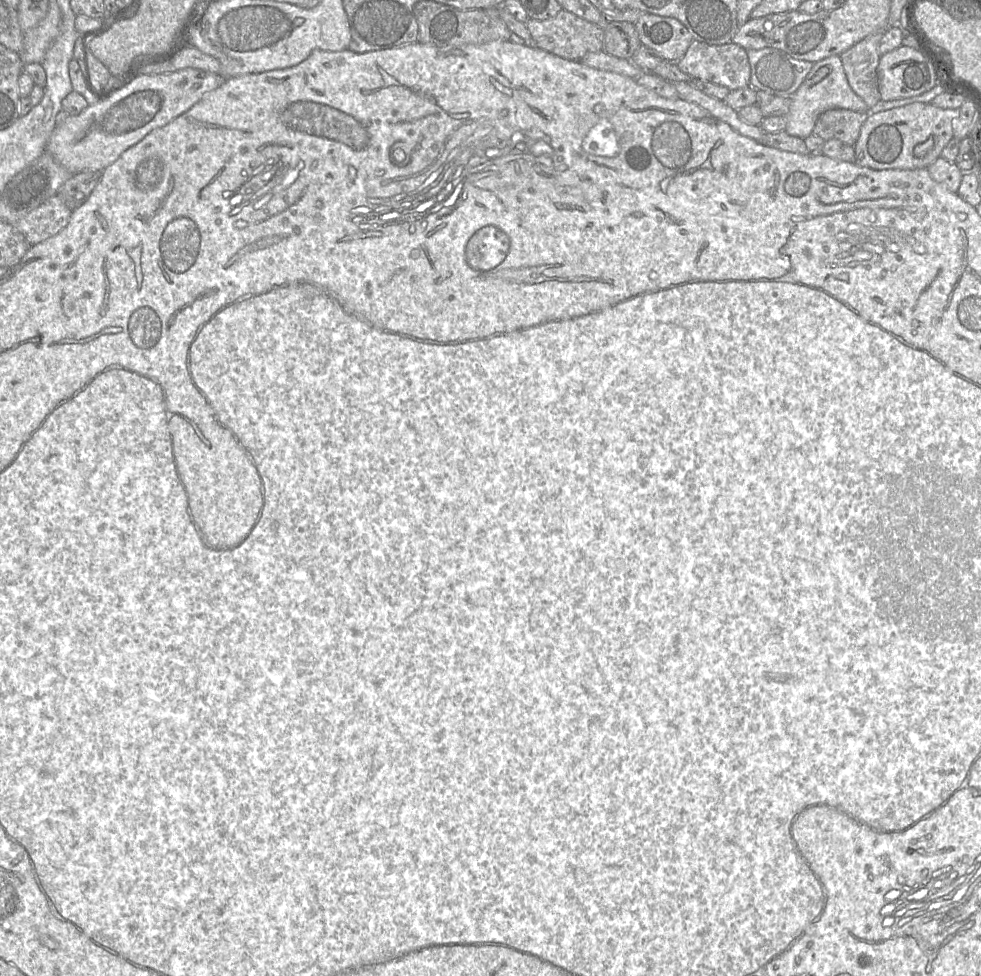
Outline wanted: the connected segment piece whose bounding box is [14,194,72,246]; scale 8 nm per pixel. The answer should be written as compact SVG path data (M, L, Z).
M56 194L29 212L14 226L33 246L55 236L66 227L71 212Z

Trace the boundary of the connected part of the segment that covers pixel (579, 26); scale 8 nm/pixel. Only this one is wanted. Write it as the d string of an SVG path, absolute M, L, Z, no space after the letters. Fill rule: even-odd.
M561 9L561 11L551 19L529 19L526 22L526 26L531 34L531 41L534 46L567 60L579 61L588 53L603 51L603 29L564 9Z

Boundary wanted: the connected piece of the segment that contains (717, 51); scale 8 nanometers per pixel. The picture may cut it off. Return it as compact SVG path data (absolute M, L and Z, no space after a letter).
M693 40L677 67L691 79L711 82L730 91L750 86L747 51L733 42L715 45Z

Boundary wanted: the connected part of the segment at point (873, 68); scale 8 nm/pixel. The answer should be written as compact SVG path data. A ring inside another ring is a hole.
M886 30L877 31L840 55L845 75L852 90L872 108L881 100L877 83L880 55L878 45Z

